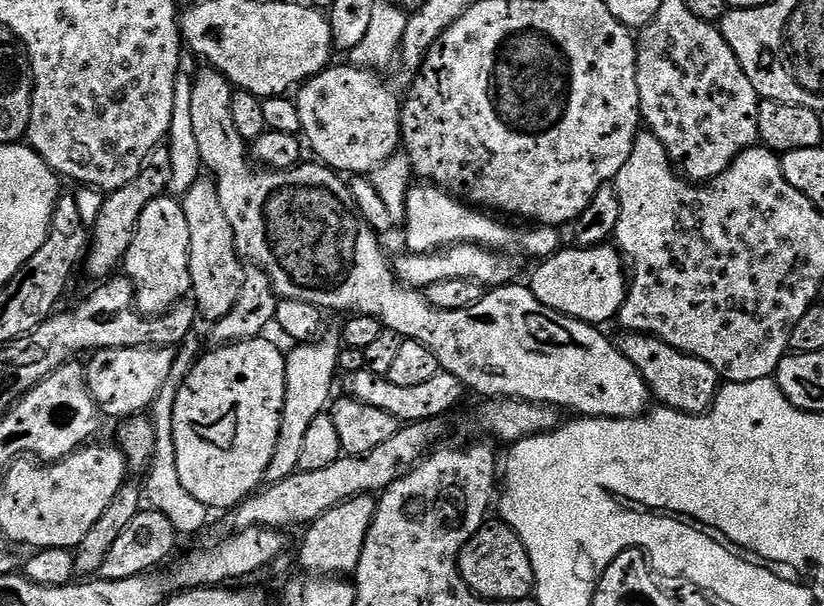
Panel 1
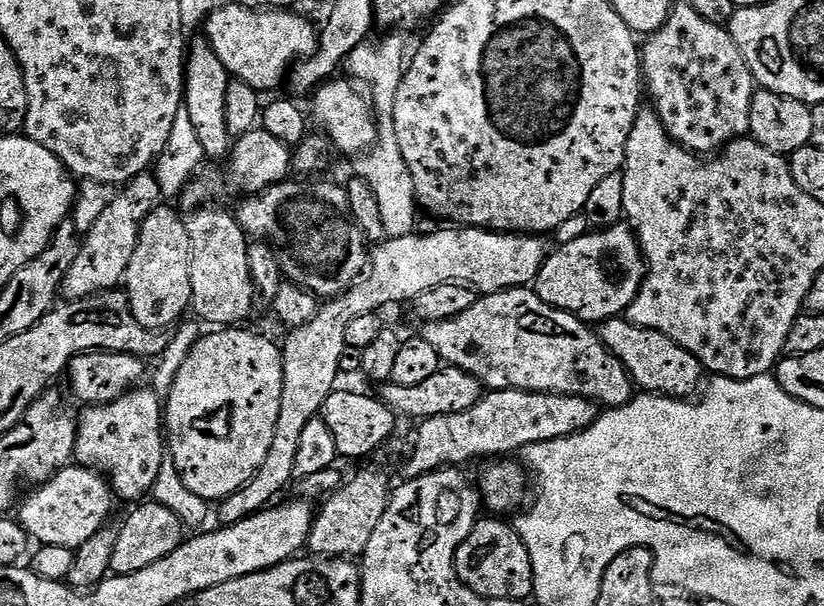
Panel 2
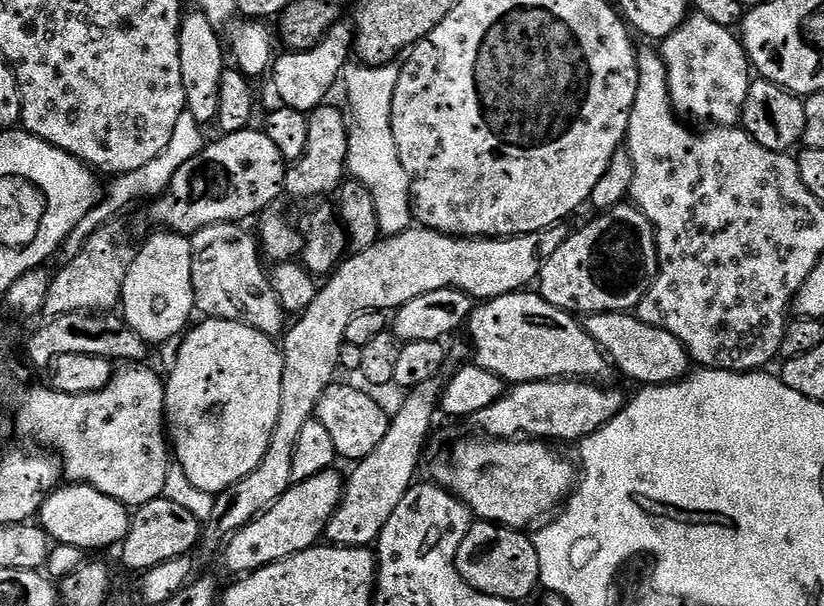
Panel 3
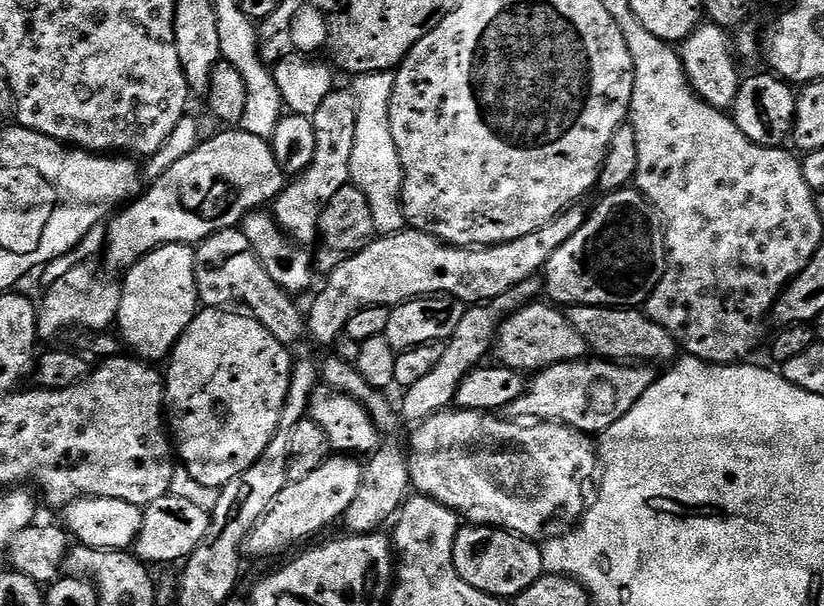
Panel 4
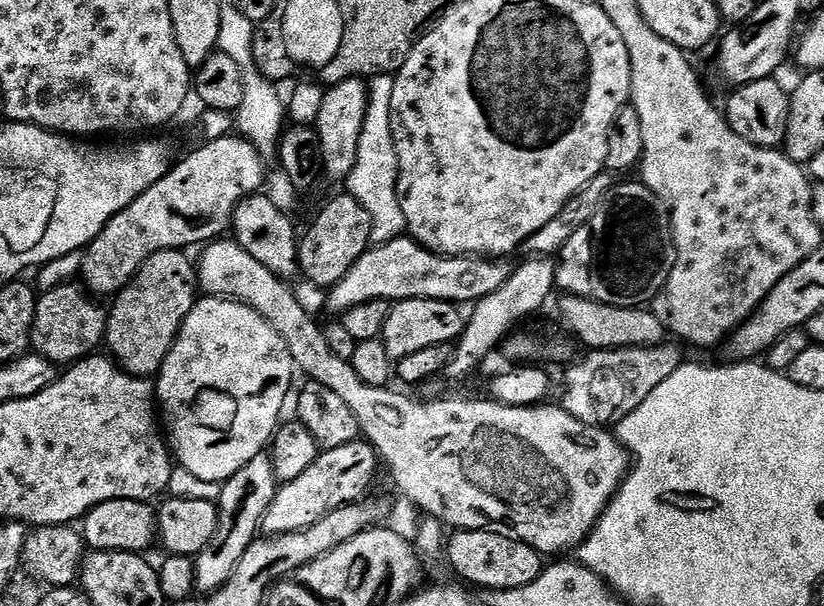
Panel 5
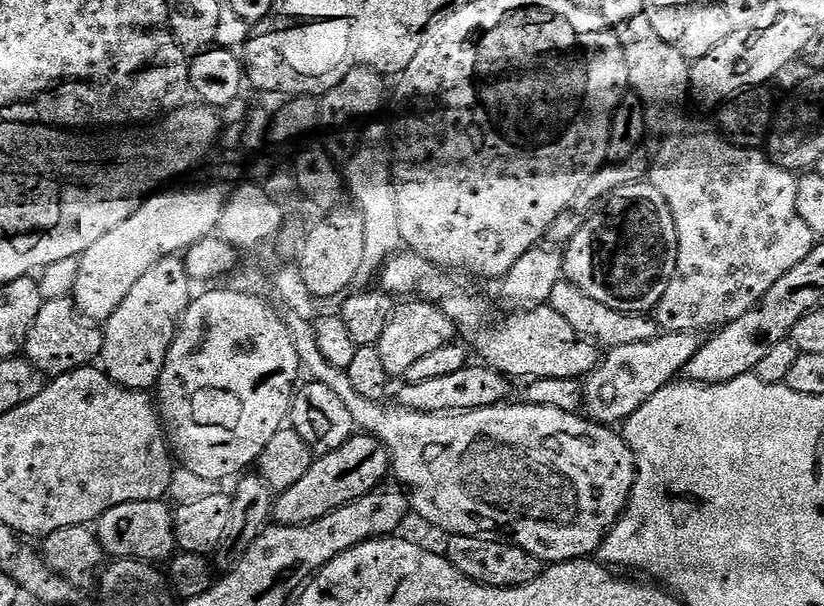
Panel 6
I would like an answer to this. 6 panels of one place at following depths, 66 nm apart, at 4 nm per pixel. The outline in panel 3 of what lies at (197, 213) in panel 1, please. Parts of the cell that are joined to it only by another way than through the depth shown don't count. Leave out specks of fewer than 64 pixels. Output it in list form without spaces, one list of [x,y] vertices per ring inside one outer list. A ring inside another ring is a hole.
[[[233,222],[206,226],[191,233],[190,239],[196,312],[204,318],[237,320],[270,337],[279,337],[286,328],[286,313],[282,302],[278,302],[278,294],[274,294],[266,268],[264,272],[265,261],[257,237]]]

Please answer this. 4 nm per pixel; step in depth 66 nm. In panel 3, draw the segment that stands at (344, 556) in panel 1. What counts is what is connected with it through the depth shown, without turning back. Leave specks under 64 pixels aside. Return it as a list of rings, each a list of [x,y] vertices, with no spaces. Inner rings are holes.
[[[439,379],[422,382],[422,386],[411,389],[400,404],[400,409],[388,421],[386,438],[378,442],[377,448],[355,465],[352,473],[347,473],[344,497],[334,514],[328,520],[326,540],[329,545],[341,548],[366,548],[379,540],[390,514],[398,507],[398,502],[408,493],[417,479],[416,467],[432,428],[432,419],[438,416],[442,384]]]

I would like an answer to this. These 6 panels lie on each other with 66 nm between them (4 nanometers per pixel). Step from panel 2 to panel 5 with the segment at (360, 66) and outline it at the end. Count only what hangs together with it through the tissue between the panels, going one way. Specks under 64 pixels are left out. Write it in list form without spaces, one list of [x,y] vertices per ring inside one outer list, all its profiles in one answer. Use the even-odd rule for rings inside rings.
[[[376,74],[368,84],[368,109],[362,126],[362,138],[358,138],[358,158],[354,170],[346,181],[347,195],[358,198],[366,206],[366,214],[372,219],[372,244],[385,244],[405,235],[406,214],[398,202],[398,154],[394,146],[394,134],[390,126],[390,98],[394,98],[395,75]]]

